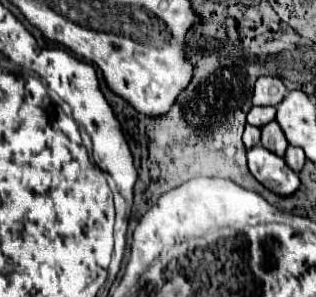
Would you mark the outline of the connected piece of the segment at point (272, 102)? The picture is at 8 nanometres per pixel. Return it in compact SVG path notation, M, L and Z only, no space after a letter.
M259 76L253 90L253 106L277 106L283 100L285 86L279 78Z

